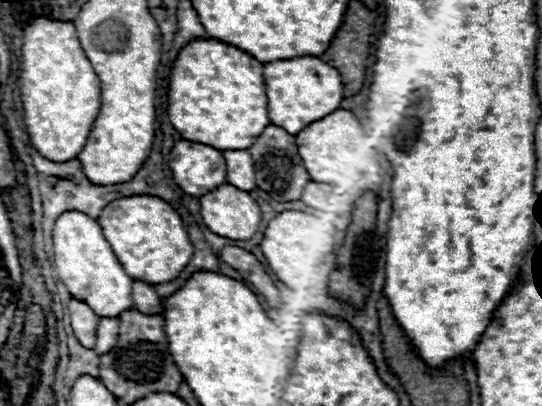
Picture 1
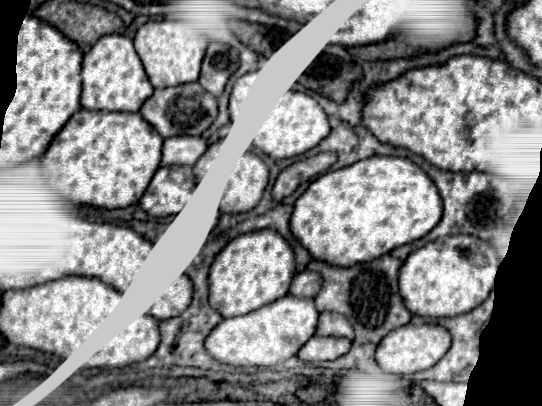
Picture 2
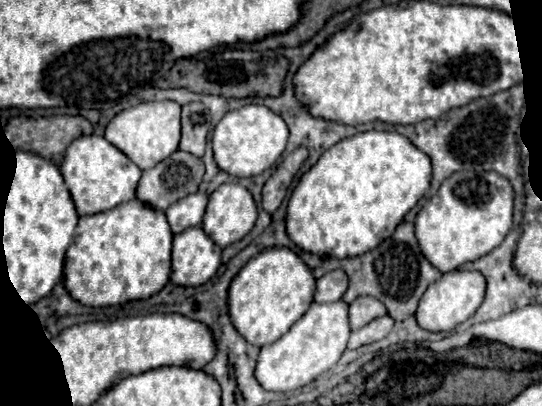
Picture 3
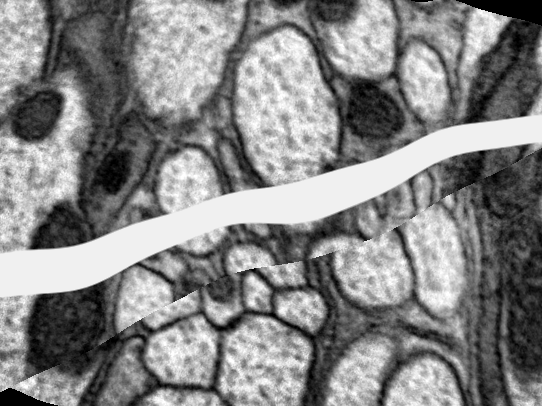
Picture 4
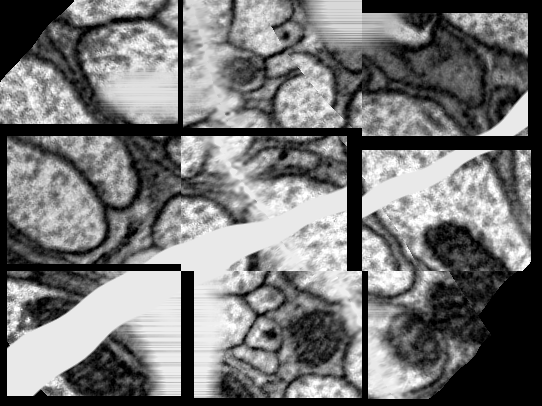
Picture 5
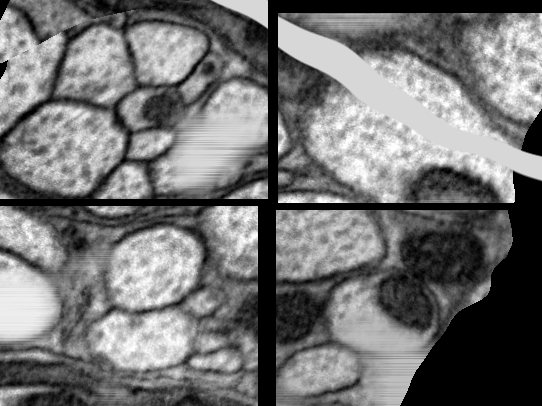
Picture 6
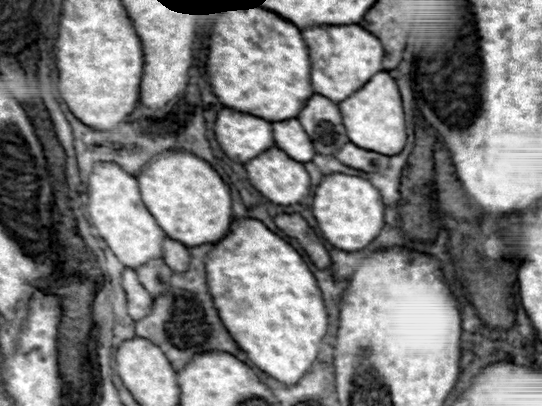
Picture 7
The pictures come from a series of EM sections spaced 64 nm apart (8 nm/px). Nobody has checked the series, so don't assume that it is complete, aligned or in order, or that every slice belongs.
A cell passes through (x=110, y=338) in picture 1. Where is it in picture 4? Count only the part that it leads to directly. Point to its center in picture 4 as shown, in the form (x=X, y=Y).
(x=399, y=201)

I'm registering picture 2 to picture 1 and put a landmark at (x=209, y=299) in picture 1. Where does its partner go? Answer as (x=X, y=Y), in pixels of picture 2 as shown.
(x=322, y=216)

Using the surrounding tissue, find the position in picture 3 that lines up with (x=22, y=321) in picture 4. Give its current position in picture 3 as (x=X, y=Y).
(x=77, y=33)

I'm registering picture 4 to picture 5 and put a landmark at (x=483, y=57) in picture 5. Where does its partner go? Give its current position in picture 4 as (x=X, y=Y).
(x=60, y=33)

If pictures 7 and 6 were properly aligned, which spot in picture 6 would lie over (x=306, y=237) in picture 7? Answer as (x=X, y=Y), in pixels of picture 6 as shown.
(x=245, y=165)

